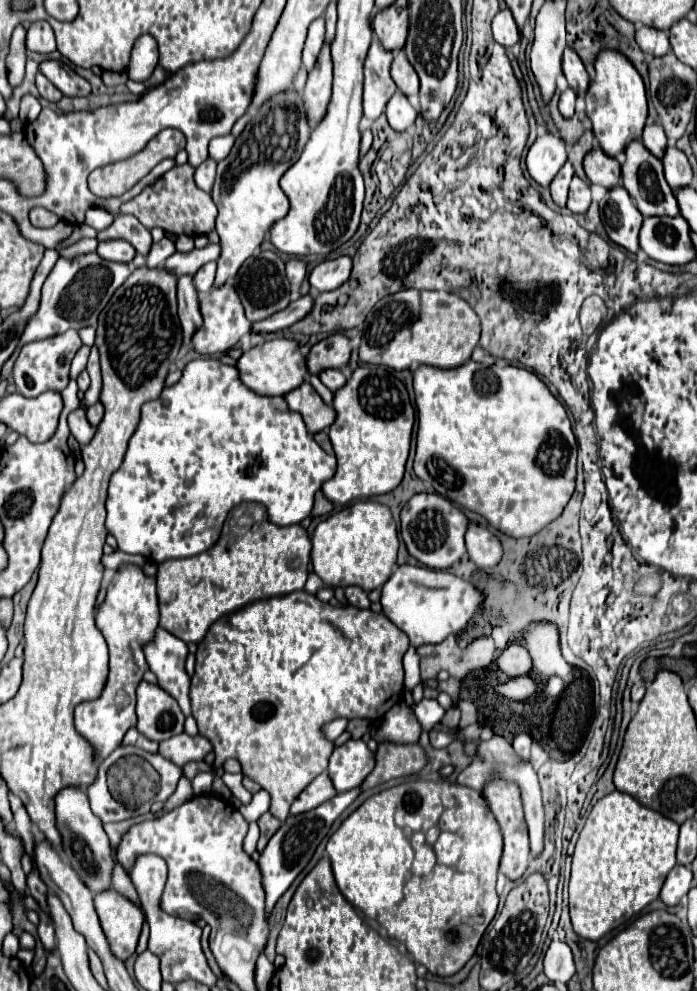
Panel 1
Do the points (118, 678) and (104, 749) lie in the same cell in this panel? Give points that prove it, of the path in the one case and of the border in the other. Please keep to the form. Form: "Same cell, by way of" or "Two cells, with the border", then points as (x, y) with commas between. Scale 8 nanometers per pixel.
Same cell, by way of (100, 710)

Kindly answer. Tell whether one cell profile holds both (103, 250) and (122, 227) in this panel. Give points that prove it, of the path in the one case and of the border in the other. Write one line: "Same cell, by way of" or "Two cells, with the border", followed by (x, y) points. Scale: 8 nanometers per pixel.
Two cells, with the border (98, 241), (113, 241), (116, 239), (126, 240), (133, 248), (135, 248), (136, 254)

